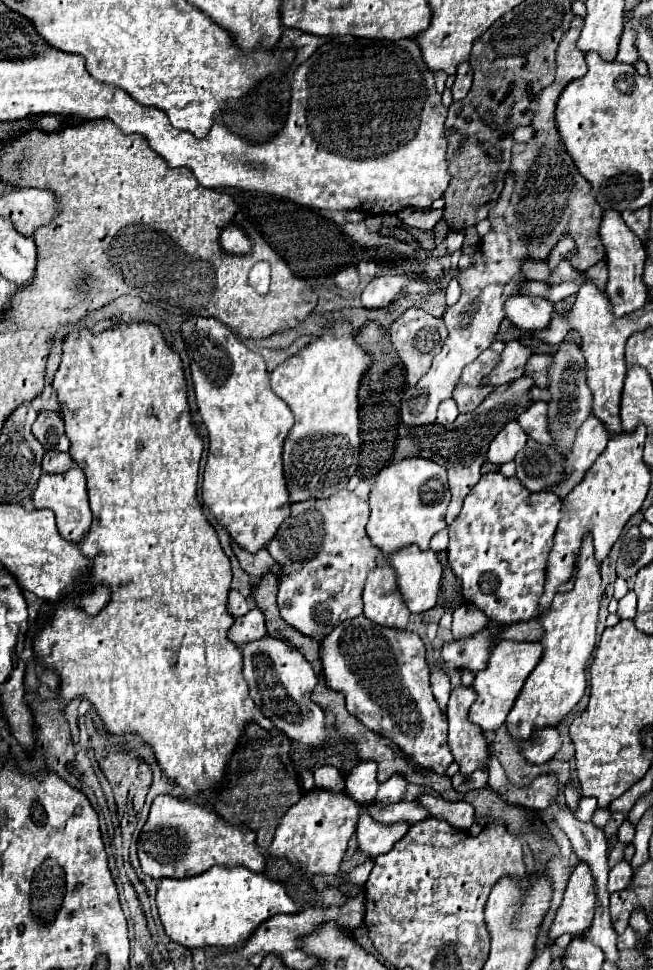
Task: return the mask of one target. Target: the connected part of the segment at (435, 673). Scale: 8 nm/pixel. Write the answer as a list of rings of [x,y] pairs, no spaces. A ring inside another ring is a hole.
[[[436,665],[430,673],[430,685],[432,685],[432,693],[434,693],[434,699],[440,707],[442,713],[446,713],[446,705],[448,705],[448,697],[450,697],[450,679],[448,675],[442,671],[440,665]]]

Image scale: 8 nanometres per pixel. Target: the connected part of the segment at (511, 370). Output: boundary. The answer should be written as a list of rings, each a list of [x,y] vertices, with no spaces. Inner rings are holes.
[[[510,341],[506,345],[506,349],[502,351],[502,359],[498,363],[498,369],[494,369],[494,373],[490,373],[486,383],[498,387],[498,385],[506,385],[506,383],[522,377],[530,355],[532,355],[530,347],[522,345],[520,341]]]

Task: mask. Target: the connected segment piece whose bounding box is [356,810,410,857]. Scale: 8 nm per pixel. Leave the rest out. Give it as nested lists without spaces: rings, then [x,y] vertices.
[[[360,810],[356,829],[357,844],[364,853],[376,857],[380,853],[386,853],[394,845],[394,841],[406,835],[408,829],[410,829],[408,823],[384,825],[374,821],[367,810]]]

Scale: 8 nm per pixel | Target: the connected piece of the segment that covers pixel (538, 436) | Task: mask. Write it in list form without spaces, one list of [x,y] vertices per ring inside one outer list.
[[[536,401],[528,411],[522,413],[522,417],[518,417],[518,423],[528,433],[530,439],[548,443],[548,445],[556,443],[548,429],[548,403],[546,401]]]

